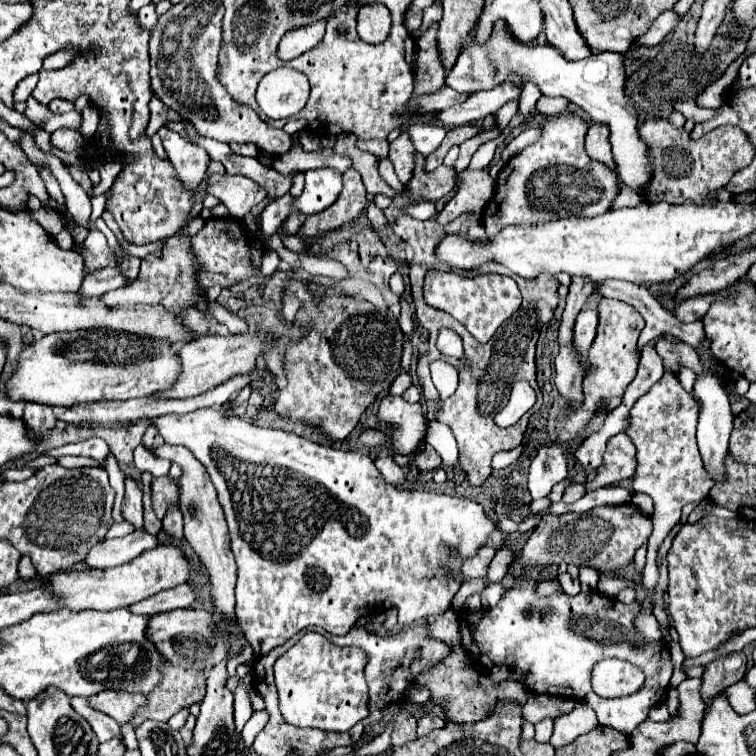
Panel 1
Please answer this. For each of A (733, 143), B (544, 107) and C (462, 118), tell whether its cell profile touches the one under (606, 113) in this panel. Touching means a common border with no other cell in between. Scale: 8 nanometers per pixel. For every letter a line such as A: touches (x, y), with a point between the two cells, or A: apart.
A: touches (649, 156)
B: touches (558, 95)
C: touches (494, 87)

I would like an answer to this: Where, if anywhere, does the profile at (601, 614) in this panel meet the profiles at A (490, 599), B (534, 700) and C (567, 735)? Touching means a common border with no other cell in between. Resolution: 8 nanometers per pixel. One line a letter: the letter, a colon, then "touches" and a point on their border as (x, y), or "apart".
A: touches (495, 605)
B: touches (556, 695)
C: touches (592, 709)

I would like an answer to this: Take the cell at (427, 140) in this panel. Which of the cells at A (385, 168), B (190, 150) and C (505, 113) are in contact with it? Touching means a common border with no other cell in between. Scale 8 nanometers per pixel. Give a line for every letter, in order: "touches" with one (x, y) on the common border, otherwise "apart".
A: apart
B: apart
C: apart

